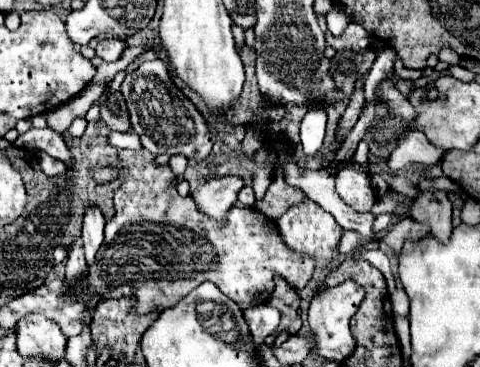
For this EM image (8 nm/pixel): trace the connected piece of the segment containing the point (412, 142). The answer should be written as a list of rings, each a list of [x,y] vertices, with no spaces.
[[[409,131],[399,143],[393,155],[389,157],[387,165],[389,171],[399,171],[401,167],[407,167],[409,163],[427,163],[437,165],[443,159],[445,149],[435,147],[427,141],[427,137],[421,131]]]

